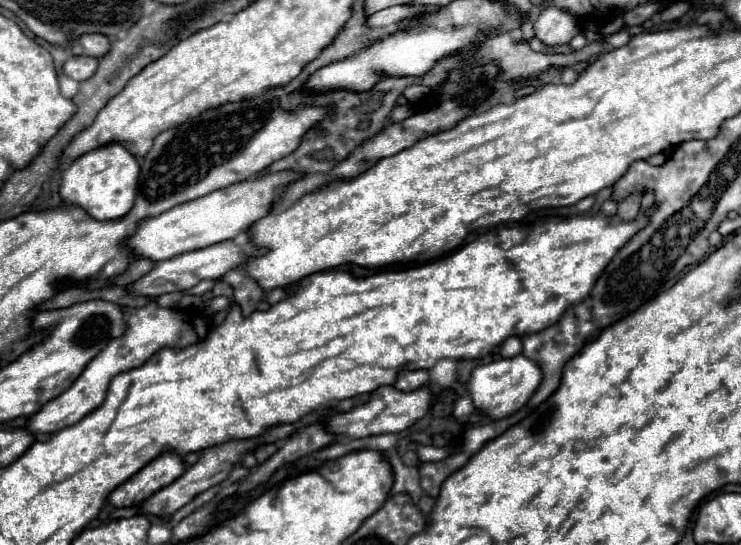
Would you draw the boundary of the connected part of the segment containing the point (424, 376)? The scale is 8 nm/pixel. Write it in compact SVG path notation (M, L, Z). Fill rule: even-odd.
M420 369L420 371L404 371L398 375L398 381L396 381L396 389L400 391L414 391L414 389L420 389L422 385L428 383L428 371Z

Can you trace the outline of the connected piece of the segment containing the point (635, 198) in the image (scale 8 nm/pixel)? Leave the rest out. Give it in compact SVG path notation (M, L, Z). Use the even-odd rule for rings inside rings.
M630 195L628 199L620 201L618 203L618 217L622 221L634 221L638 217L638 211L640 211L640 195Z

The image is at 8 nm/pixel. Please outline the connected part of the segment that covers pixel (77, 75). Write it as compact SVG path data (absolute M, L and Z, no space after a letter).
M74 55L64 63L62 73L68 75L70 79L86 81L88 77L92 77L92 73L96 73L96 65L98 65L96 57L76 57Z

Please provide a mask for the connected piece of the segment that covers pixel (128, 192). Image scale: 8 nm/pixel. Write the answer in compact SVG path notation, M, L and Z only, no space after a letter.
M110 143L98 149L92 149L78 159L70 163L70 167L64 169L62 173L62 185L60 185L60 197L64 203L70 205L80 205L86 209L86 213L98 221L108 221L108 219L120 219L124 217L136 197L136 187L138 187L138 173L140 165L138 159L120 143Z

